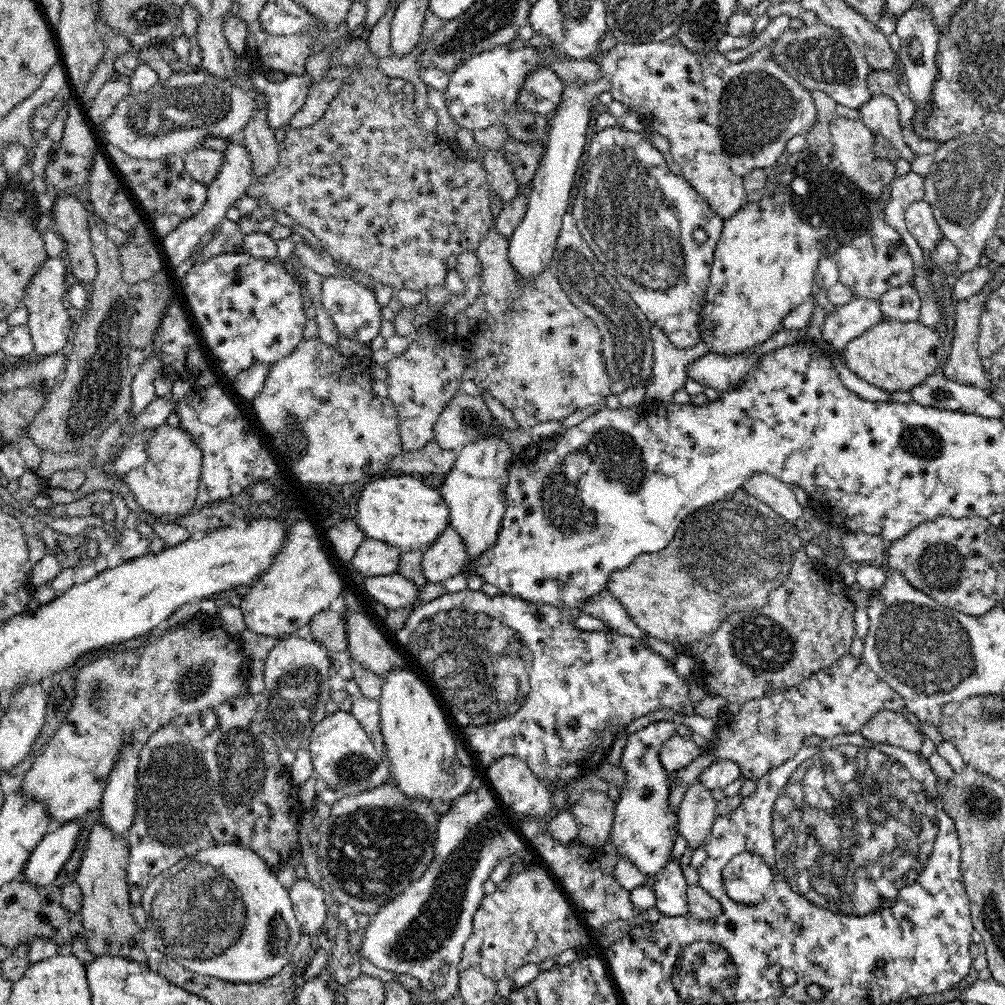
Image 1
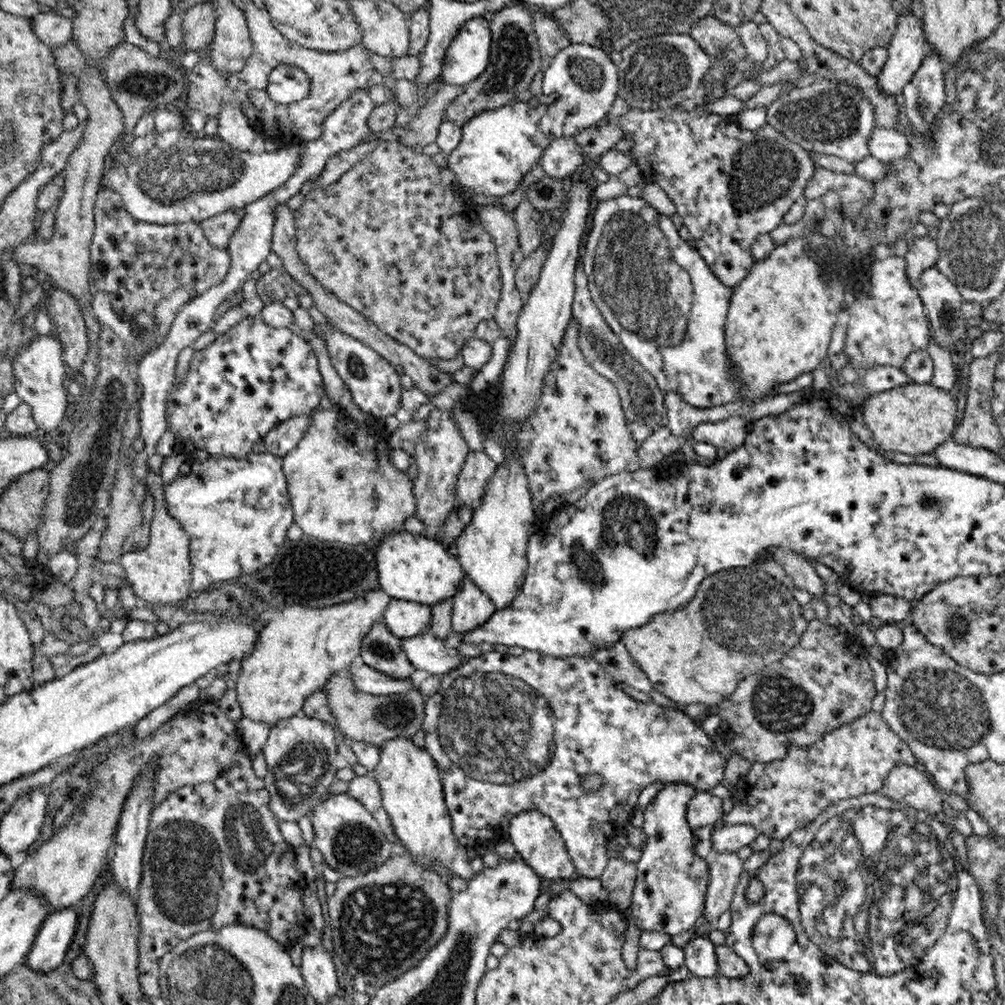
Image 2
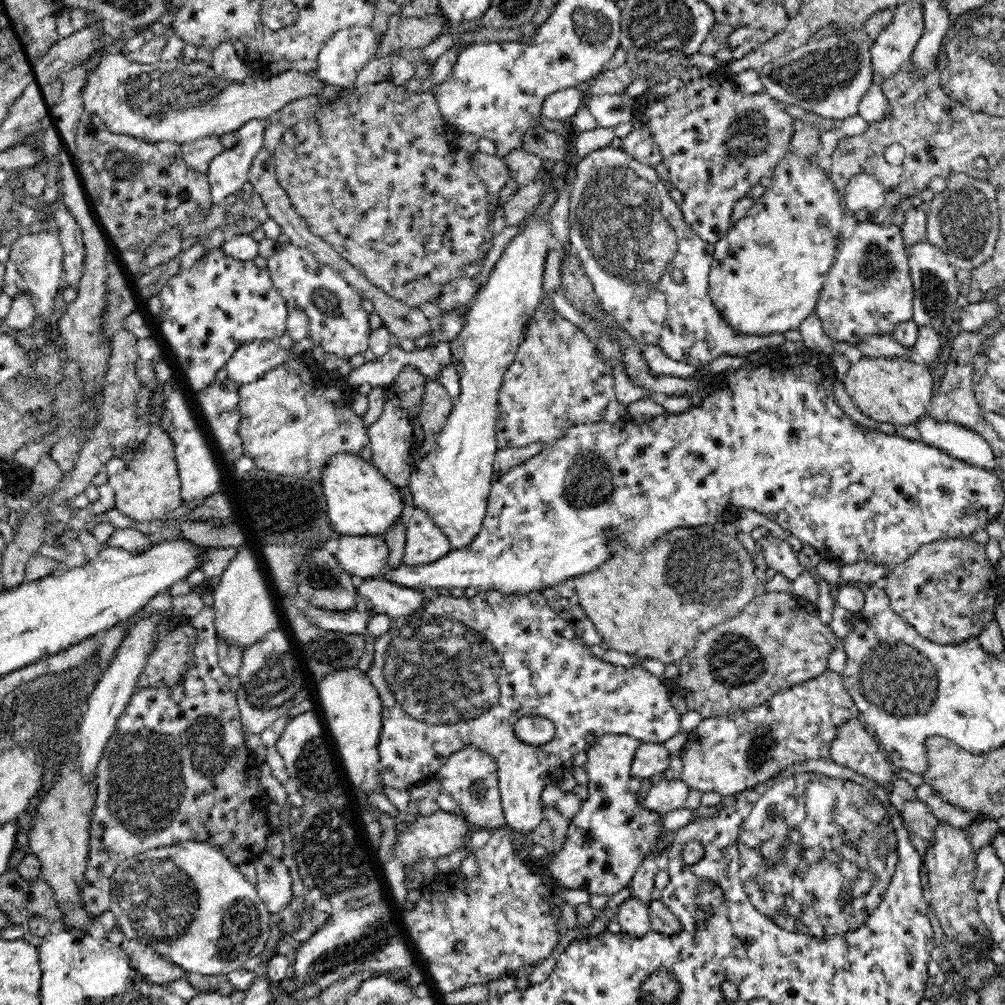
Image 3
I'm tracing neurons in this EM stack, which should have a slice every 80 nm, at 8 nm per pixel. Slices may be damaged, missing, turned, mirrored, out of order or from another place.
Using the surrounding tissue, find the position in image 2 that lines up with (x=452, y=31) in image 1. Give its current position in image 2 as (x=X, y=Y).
(x=463, y=96)

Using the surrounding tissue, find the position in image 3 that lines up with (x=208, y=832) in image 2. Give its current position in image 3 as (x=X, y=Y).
(x=172, y=743)

